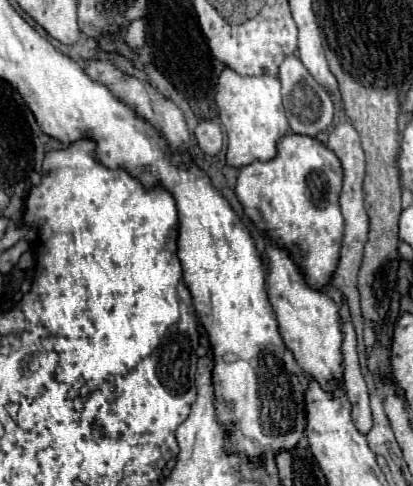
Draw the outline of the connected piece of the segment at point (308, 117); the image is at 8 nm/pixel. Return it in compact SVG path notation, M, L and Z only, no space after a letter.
M287 56L279 66L279 82L283 94L283 106L293 134L315 138L319 132L327 130L333 122L333 102L331 96L309 76L305 66L297 56Z

